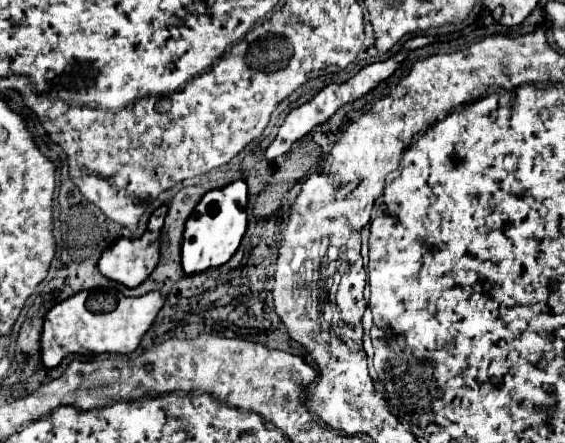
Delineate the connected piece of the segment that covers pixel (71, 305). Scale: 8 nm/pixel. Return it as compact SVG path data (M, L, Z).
M79 291L75 293L73 297L57 303L47 315L45 315L45 325L43 325L43 335L41 335L41 361L45 367L57 367L61 363L61 359L65 355L71 355L71 353L79 353L79 355L85 355L85 357L93 357L93 355L101 355L101 353L123 353L123 355L129 355L133 353L143 335L147 333L147 329L153 325L159 309L165 305L165 295L159 293L159 291L151 291L147 295L141 295L141 297L125 297L121 295L117 299L117 307L109 313L91 313L85 303L87 303L87 297L89 297L89 291Z

